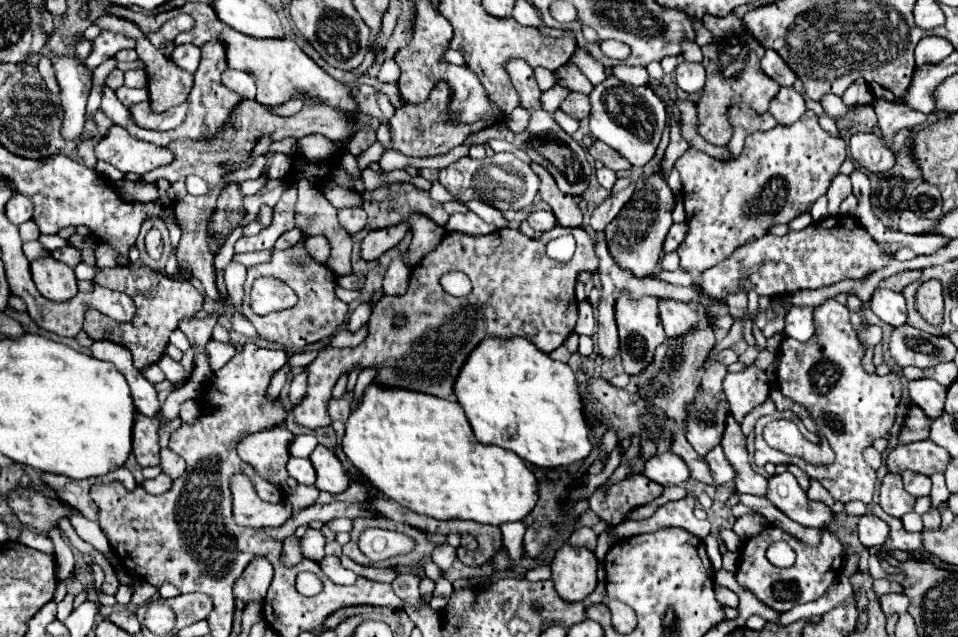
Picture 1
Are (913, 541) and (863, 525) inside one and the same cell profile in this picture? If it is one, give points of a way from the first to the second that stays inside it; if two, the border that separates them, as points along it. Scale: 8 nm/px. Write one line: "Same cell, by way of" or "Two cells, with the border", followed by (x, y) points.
Two cells, with the border (868, 549), (886, 546), (886, 542), (889, 536), (888, 524), (884, 520), (881, 520), (881, 518), (879, 518), (878, 516), (875, 516), (870, 511)

